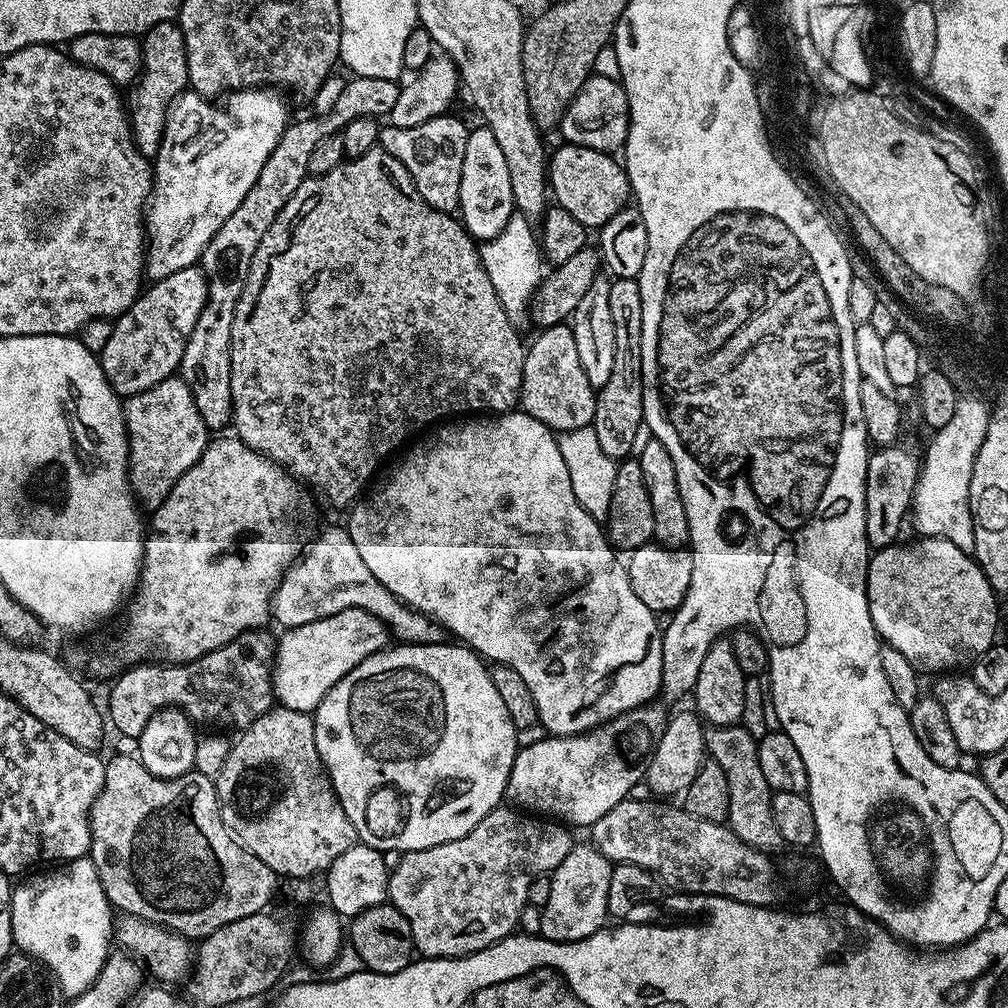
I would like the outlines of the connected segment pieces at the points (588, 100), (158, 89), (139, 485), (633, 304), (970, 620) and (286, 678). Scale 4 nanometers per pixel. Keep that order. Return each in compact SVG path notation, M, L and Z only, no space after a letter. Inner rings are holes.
M595 74L589 76L588 81L578 90L578 94L565 110L558 129L564 135L565 141L578 146L586 146L590 150L598 150L609 154L616 154L623 149L628 137L628 99L626 90L619 80L602 78Z
M167 20L158 22L150 31L142 36L142 67L138 79L135 81L136 97L130 100L130 131L134 137L134 143L145 154L155 153L160 146L160 140L164 136L164 124L168 121L168 106L189 87L188 71L186 70L186 42L179 23Z
M179 375L158 382L158 386L150 386L142 393L127 397L123 405L124 425L128 428L128 484L139 507L154 510L162 506L166 494L174 490L174 482L178 482L178 478L182 478L182 474L186 474L186 470L190 470L190 466L198 462L204 447L210 443L210 429L202 422L202 414L198 414L198 406L194 402L190 386L186 386L186 382Z
M613 279L610 286L610 315L614 318L614 367L610 369L610 379L606 381L606 386L602 386L596 393L596 409L590 427L594 434L598 434L598 446L602 446L602 454L606 454L617 462L629 459L632 456L634 437L640 428L645 427L644 422L644 403L642 402L642 290L639 280L618 280Z
M919 537L910 544L897 542L877 549L869 559L867 574L868 609L875 630L889 648L898 650L918 672L940 674L969 665L996 642L998 597L975 559L952 542L936 537Z
M351 608L338 614L330 614L330 618L322 618L318 622L310 622L306 626L287 629L284 637L276 640L276 662L272 666L272 691L275 699L290 710L298 710L309 714L315 713L317 706L326 698L326 694L354 666L358 666L368 656L389 647L390 633L388 628L374 614L366 610Z

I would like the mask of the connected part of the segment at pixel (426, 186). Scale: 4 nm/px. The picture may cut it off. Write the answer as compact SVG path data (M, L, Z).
M445 114L409 128L381 127L378 144L394 154L394 158L398 158L398 162L402 162L406 170L410 170L410 178L418 194L422 194L431 208L452 214L460 207L462 158L466 158L466 138L469 131L469 125L455 120L452 114Z

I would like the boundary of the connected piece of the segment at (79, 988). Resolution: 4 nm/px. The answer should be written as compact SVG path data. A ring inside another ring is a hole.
M80 856L53 868L56 868L53 872L44 872L41 876L29 875L25 884L17 883L13 887L12 943L21 953L39 960L55 976L61 993L71 998L81 996L96 981L102 966L108 960L114 944L114 909L102 890L98 870L88 856Z

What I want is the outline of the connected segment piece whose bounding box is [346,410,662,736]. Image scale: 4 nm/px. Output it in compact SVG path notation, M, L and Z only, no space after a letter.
M513 410L499 414L476 414L471 418L456 418L451 422L441 423L436 430L437 432L433 436L426 437L417 448L412 448L405 454L404 461L389 474L388 481L381 488L373 487L371 489L371 492L373 491L372 497L368 501L364 498L357 500L355 504L351 505L350 511L347 513L349 516L346 530L350 534L354 546L358 546L358 554L361 556L362 562L366 562L366 567L370 569L370 574L374 574L374 578L378 578L378 582L382 582L382 586L386 586L386 590L390 590L390 594L400 599L403 604L413 608L415 612L420 612L432 620L437 620L443 626L445 633L452 635L453 632L456 635L453 637L457 641L463 642L473 652L483 657L485 661L505 664L514 670L518 670L518 675L522 677L522 682L526 682L526 686L530 686L530 694L534 694L536 719L548 734L553 736L577 736L579 732L588 732L591 728L597 728L600 724L608 723L616 716L621 716L623 712L629 712L635 708L642 707L644 704L653 703L662 692L660 687L662 682L662 628L661 625L656 625L656 620L658 620L657 613L652 612L650 606L646 606L646 602L642 602L642 598L638 598L638 594L634 594L634 590L630 586L628 569L622 563L622 560L619 560L621 557L617 555L612 545L608 543L601 521L595 520L581 506L578 498L574 498L574 486L570 486L570 470L566 470L566 462L562 462L562 450L558 443L557 433L546 427L542 422L538 422L538 418L534 418L529 412L523 410Z

